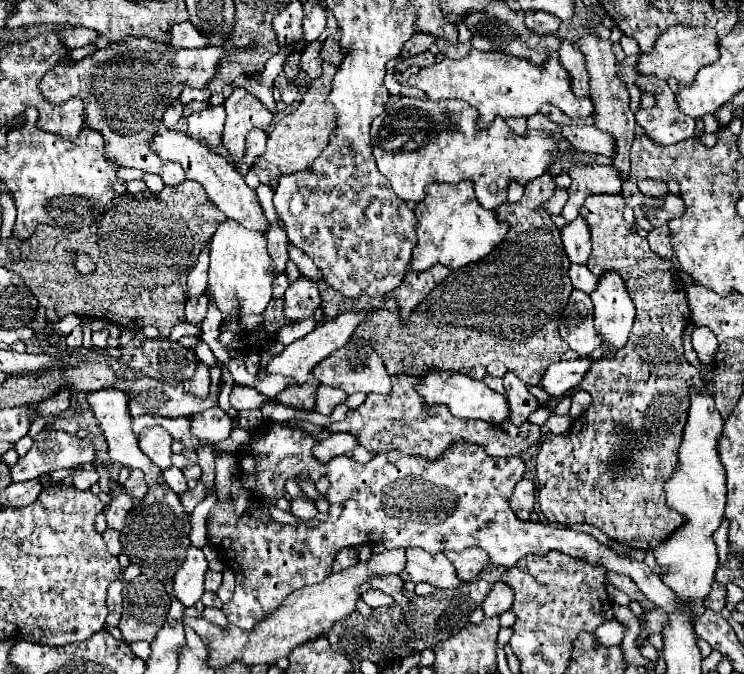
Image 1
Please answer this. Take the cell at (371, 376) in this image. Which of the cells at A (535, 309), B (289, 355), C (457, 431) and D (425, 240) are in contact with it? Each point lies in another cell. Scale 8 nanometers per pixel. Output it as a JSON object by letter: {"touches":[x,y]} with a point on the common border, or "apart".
{"A":{"touches":[376,354]},"B":{"touches":[328,356]},"C":{"touches":[382,393]},"D":"apart"}

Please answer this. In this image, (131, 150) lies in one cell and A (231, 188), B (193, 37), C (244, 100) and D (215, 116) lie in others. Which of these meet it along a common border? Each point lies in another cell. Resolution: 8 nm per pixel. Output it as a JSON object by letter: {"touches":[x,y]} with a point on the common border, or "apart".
{"A":{"touches":[162,157]},"B":{"touches":[185,47]},"C":"apart","D":"apart"}

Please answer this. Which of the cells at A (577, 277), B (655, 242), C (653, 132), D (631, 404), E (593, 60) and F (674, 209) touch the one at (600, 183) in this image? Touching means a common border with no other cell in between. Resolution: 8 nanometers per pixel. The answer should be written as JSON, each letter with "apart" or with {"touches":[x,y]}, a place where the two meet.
{"A":"apart","B":"apart","C":"apart","D":{"touches":[595,194]},"E":{"touches":[618,170]},"F":"apart"}

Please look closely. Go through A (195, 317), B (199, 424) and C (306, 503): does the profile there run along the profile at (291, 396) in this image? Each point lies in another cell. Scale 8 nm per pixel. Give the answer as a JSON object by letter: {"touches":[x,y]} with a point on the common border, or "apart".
{"A":"apart","B":"apart","C":"apart"}

